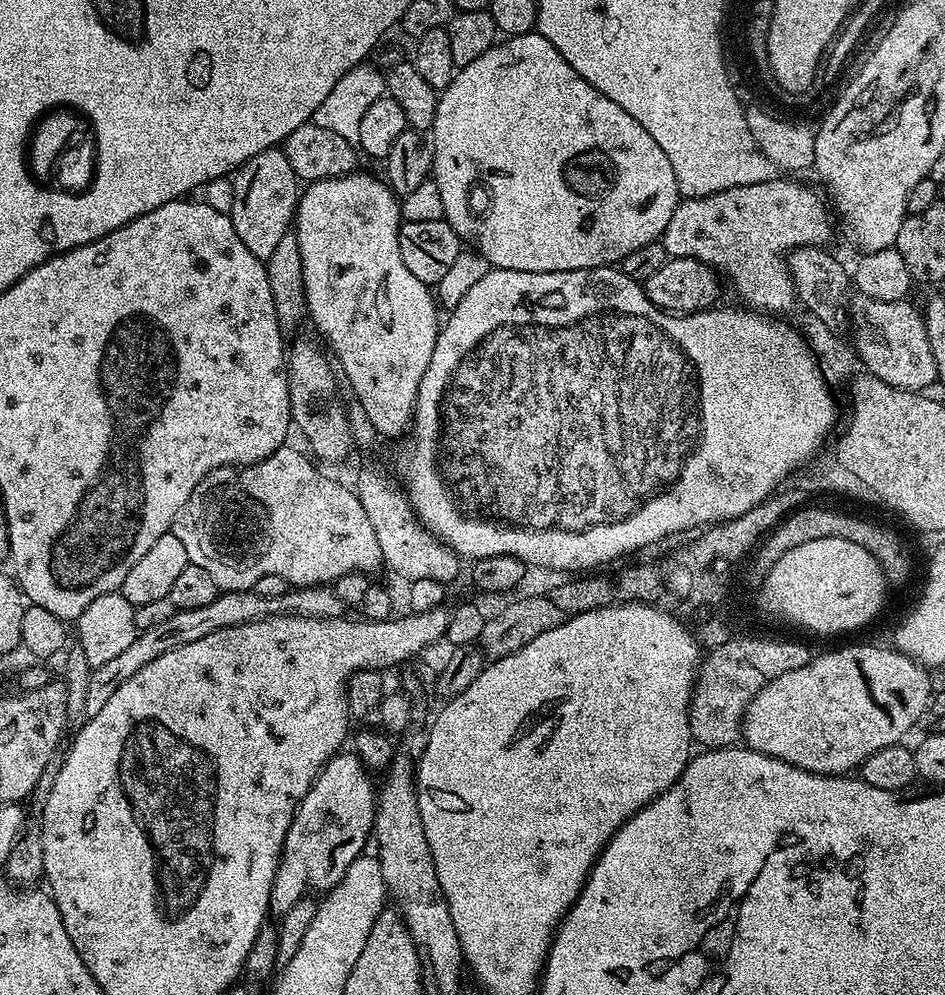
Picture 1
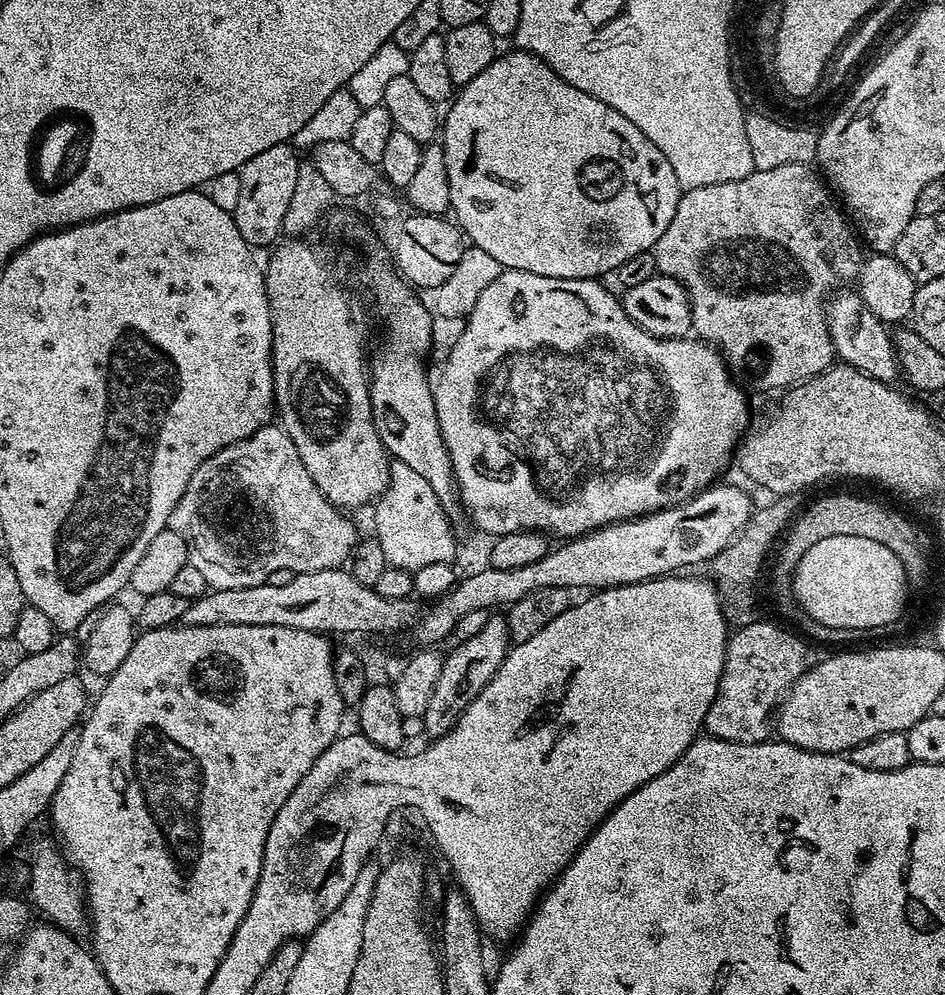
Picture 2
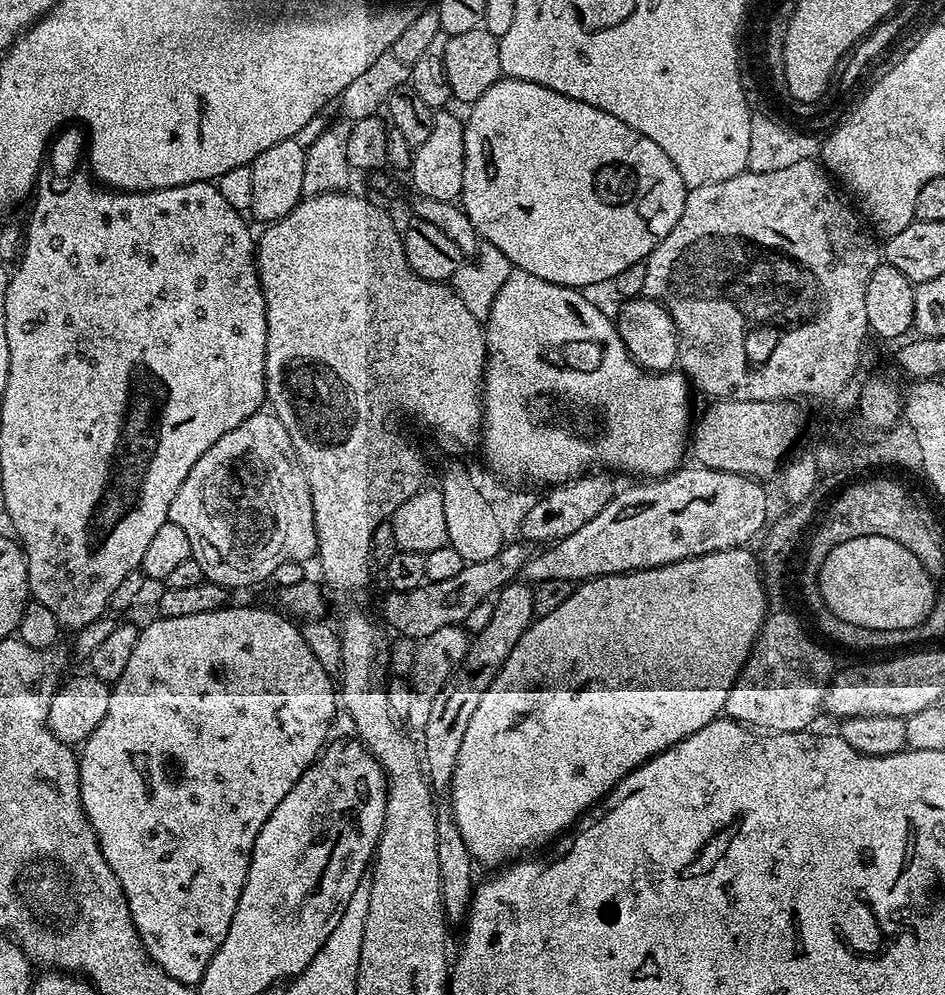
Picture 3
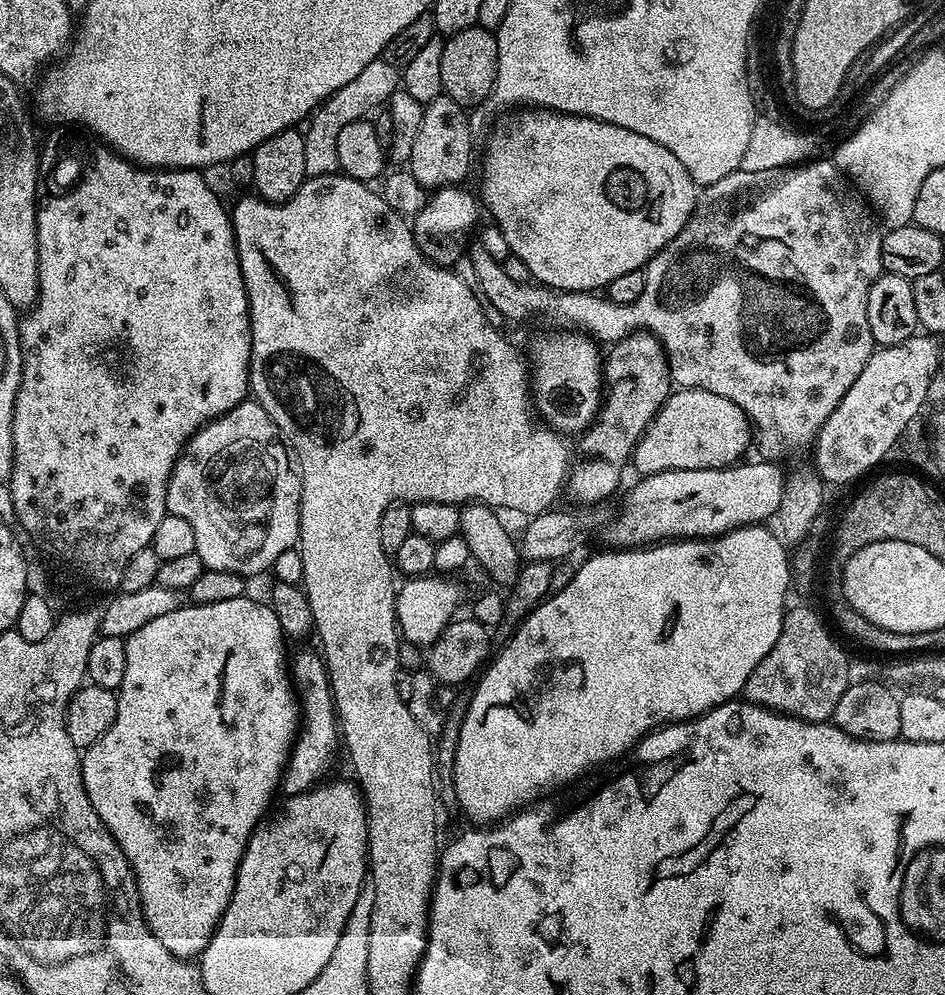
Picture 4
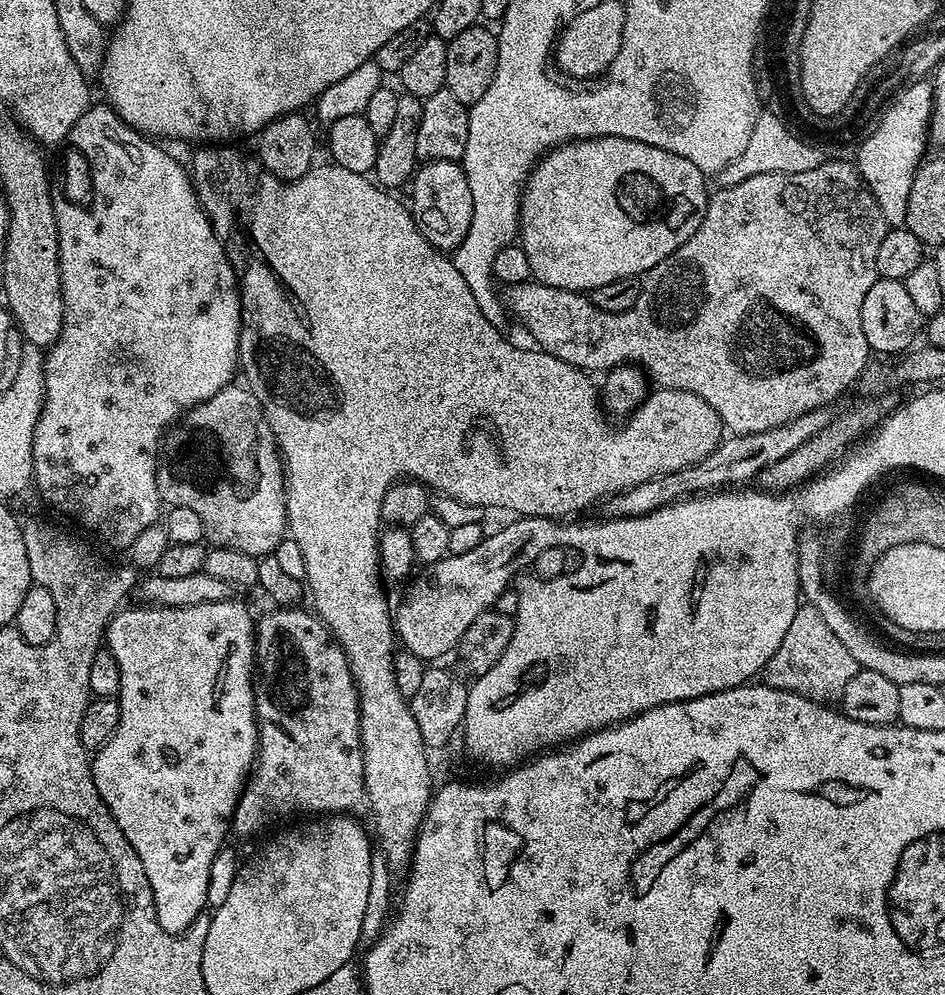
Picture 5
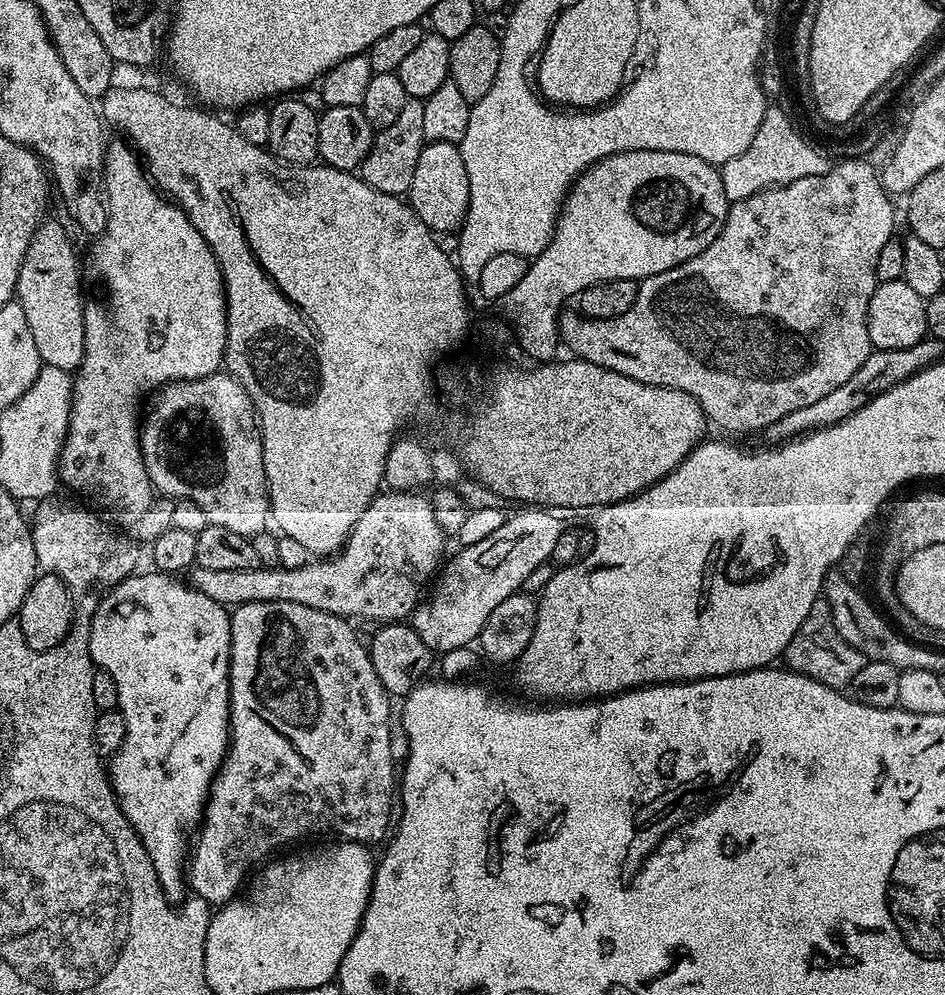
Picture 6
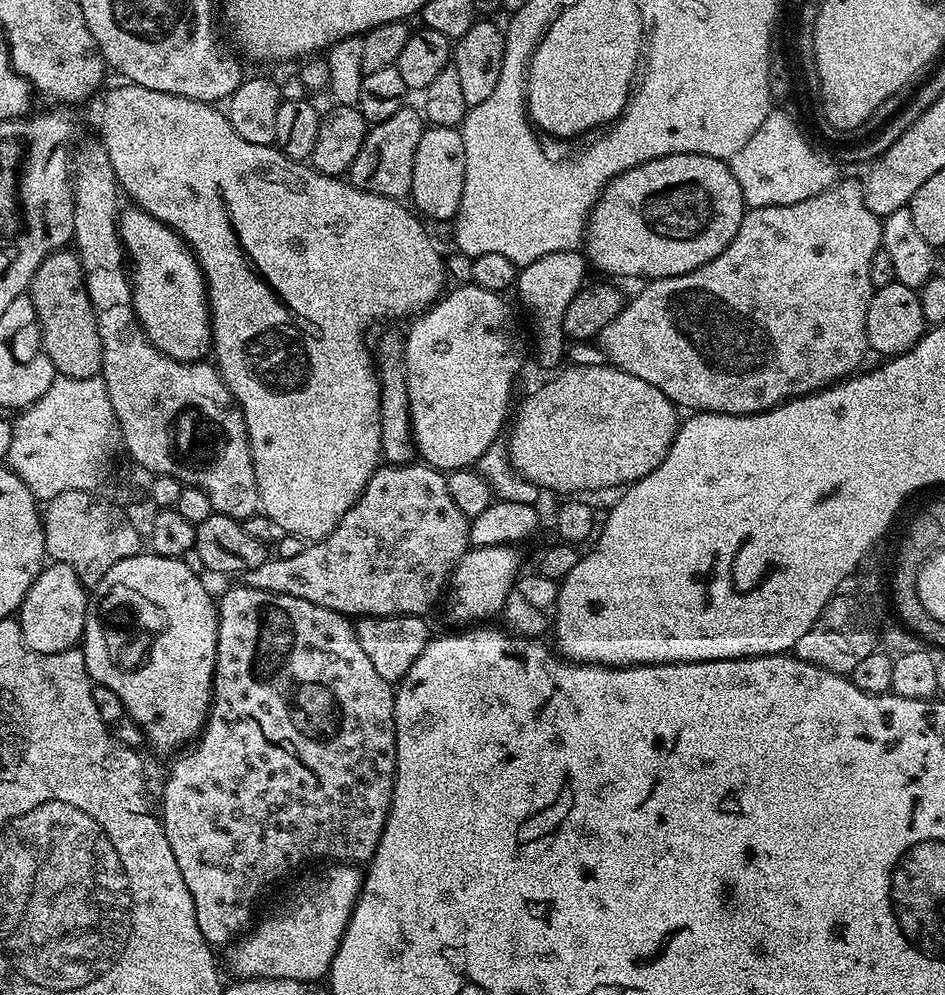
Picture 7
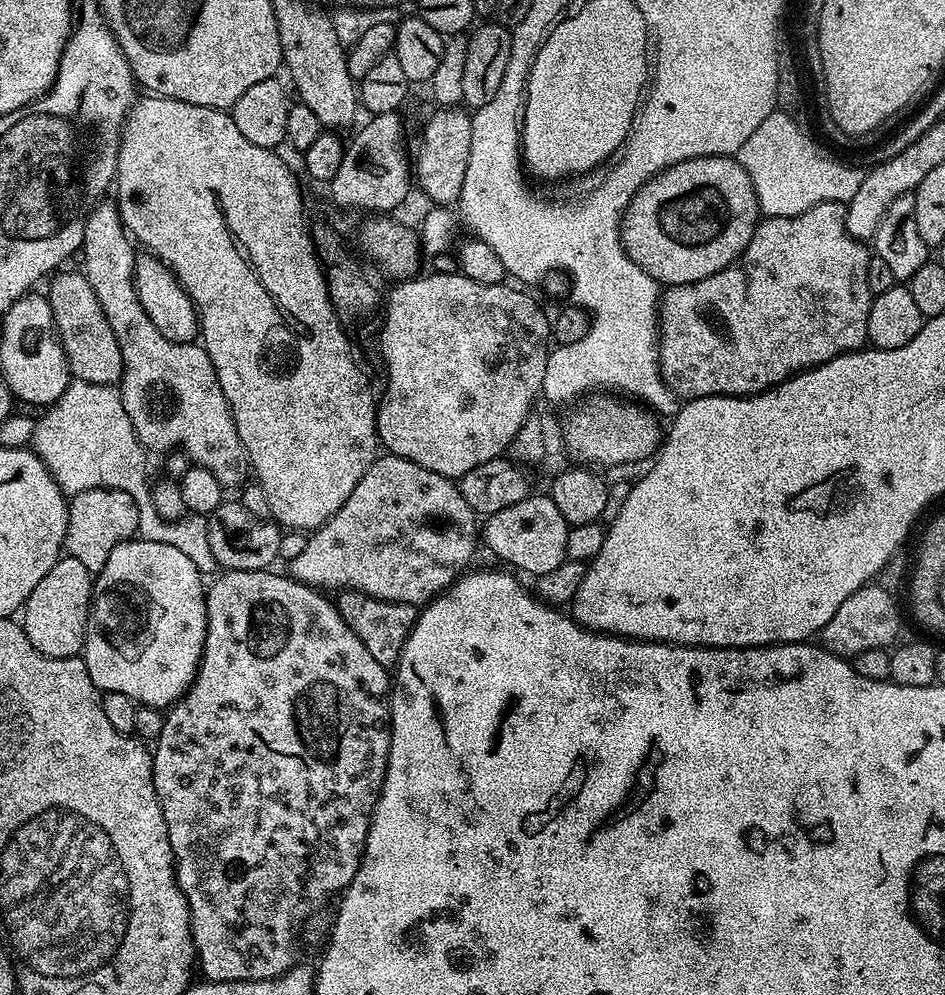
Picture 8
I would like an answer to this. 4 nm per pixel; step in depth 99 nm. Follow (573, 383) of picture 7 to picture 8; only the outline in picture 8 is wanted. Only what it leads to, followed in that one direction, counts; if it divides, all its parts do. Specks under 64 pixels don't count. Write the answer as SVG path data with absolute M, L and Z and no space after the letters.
M616 394L589 395L575 406L569 407L567 412L568 421L564 424L564 436L562 432L562 448L564 444L565 450L580 466L599 466L604 469L612 468L615 464L636 464L644 459L647 461L655 457L662 443L661 421L657 413L643 403L629 402Z

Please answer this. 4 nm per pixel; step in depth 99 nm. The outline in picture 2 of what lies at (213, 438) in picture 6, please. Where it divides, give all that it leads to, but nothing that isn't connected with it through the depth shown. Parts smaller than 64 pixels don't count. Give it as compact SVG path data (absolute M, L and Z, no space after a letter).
M269 426L260 428L250 438L226 446L220 452L215 452L210 458L206 458L206 462L202 462L202 466L198 466L198 470L194 470L194 478L190 478L182 498L178 498L178 506L174 506L174 510L170 514L168 527L174 530L174 534L182 534L188 547L188 562L205 576L209 589L237 588L238 586L266 584L274 570L287 569L298 573L341 567L355 552L358 543L356 528L348 516L351 515L345 514L336 505L331 504L322 494L322 490L318 490L314 478L310 478L310 470L306 470L302 458L298 458L298 446L294 446L294 442L288 437L283 427Z

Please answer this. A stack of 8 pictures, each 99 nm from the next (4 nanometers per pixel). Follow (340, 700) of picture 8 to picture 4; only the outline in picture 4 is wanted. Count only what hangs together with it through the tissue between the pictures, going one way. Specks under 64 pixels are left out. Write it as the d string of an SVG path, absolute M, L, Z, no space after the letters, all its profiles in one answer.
M304 648L301 652L291 653L290 675L293 689L298 693L300 705L300 727L292 753L284 765L282 788L288 796L296 796L316 787L329 775L332 763L336 760L336 751L342 748L342 733L336 714L336 703L332 700L332 686L328 681L328 667L324 665L323 655L319 651L311 652Z

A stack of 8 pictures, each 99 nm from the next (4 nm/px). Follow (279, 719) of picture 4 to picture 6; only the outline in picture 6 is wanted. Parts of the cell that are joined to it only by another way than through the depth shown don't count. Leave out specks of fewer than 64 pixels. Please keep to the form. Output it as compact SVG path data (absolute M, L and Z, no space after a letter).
M144 571L127 576L121 584L115 584L101 595L100 605L88 628L88 641L93 665L99 671L110 674L110 678L114 678L114 686L118 686L118 711L126 722L126 738L107 765L116 801L130 826L134 826L142 846L146 846L146 854L150 854L150 862L154 862L162 890L169 900L180 902L186 896L189 836L204 819L208 789L228 753L228 667L232 617L225 605L214 602L214 598L206 598L206 594L189 586L183 579L166 572Z

